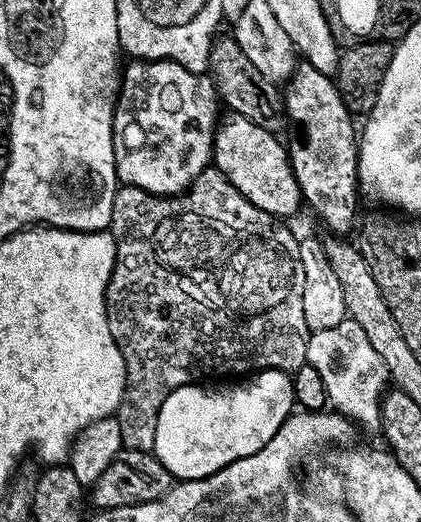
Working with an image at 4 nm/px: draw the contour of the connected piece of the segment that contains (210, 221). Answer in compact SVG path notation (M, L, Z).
M210 165L206 170L194 178L193 183L185 188L181 193L173 195L153 195L139 187L128 187L125 185L119 186L114 204L112 205L112 221L109 225L109 232L114 237L114 268L110 274L110 280L106 286L106 316L108 317L108 329L112 333L112 337L116 341L116 345L120 349L120 353L124 357L124 369L126 370L126 388L124 389L124 397L120 401L116 418L120 425L120 437L122 438L122 446L127 451L148 451L153 452L154 442L156 441L156 417L160 417L160 405L164 405L164 401L176 389L188 387L197 384L199 381L206 381L209 375L238 375L234 377L242 377L250 372L260 371L285 371L293 373L296 369L300 369L300 365L304 365L306 354L308 353L308 341L311 337L310 326L304 321L304 269L302 268L302 258L300 257L300 249L298 248L300 239L299 236L294 236L288 228L285 227L281 218L264 213L260 209L256 209L256 205L252 205L252 201L248 201L248 197L244 197L238 192L233 185L226 180L224 173L220 173L217 167Z

